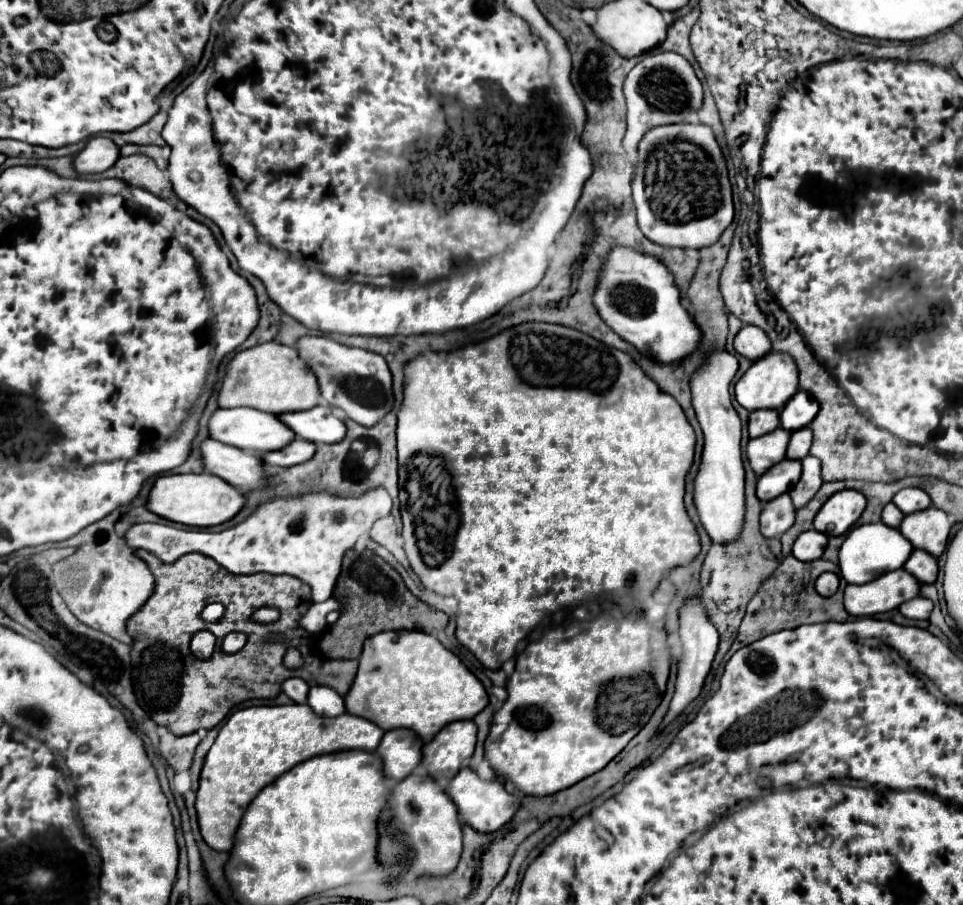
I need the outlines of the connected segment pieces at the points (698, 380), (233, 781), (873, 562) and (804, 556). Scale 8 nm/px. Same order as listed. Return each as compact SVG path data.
M714 352L708 362L692 376L692 404L704 432L702 464L696 474L694 502L700 520L718 544L732 544L744 528L746 496L744 496L744 462L740 452L740 416L730 400L730 382L738 370L738 360L728 352Z
M308 704L250 706L236 710L218 732L200 772L196 814L202 838L214 850L230 850L246 806L264 786L312 756L356 748L374 752L382 736L384 730L370 720L348 712L336 718L322 718L316 716Z
M882 522L876 524L862 524L858 528L854 528L848 538L844 540L842 548L840 548L840 570L842 570L842 578L848 584L866 584L872 582L874 578L898 570L904 566L904 562L908 560L908 556L912 554L912 544L900 534L898 528L888 528Z
M808 530L802 536L798 536L798 540L794 542L792 554L802 562L812 562L812 560L822 558L826 544L828 544L826 534L816 532L816 530Z

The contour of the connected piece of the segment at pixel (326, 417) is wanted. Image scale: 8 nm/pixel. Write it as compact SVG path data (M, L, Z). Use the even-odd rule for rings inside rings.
M314 406L304 412L286 412L280 420L294 430L302 440L314 444L340 442L346 436L346 424L338 418L330 406Z

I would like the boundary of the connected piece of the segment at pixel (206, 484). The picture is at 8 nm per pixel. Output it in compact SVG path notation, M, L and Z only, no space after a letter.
M200 472L200 474L166 474L160 476L152 490L150 490L150 500L148 508L172 522L186 524L186 526L218 526L234 518L246 504L244 494L222 480L220 476L214 476L210 472Z

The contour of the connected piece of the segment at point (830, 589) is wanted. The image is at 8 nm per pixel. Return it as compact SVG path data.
M826 572L816 580L816 592L820 596L832 596L838 590L838 584L840 584L840 578L834 572Z

